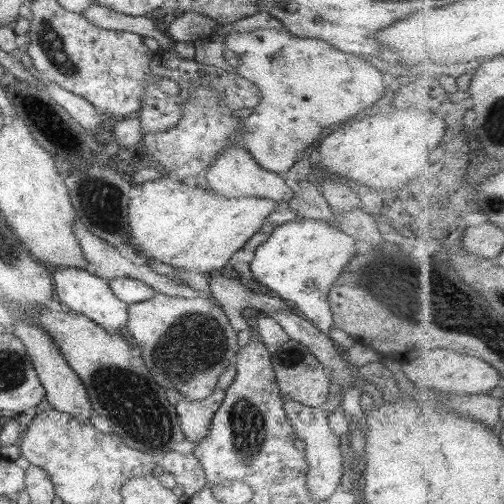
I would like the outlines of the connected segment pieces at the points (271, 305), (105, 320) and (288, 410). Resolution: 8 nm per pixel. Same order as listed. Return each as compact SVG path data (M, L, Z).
M221 272L211 273L208 281L208 293L221 305L231 328L237 338L237 347L243 349L250 340L249 324L241 317L241 311L246 307L271 314L292 309L288 301L256 291L250 284L238 278L225 277Z
M55 268L52 271L52 285L54 286L54 294L56 303L67 305L70 311L86 316L91 322L101 327L105 333L117 333L118 329L126 325L128 304L121 302L108 287L103 278L99 278L90 273L88 269L81 268Z
M281 395L283 401L283 411L285 411L287 420L291 423L295 431L296 438L305 442L304 457L306 458L308 468L305 476L308 491L312 496L311 499L315 503L325 502L335 487L339 484L343 474L341 467L341 452L339 451L339 437L335 436L329 424L327 423L327 415L329 412L321 407L307 407L299 402L289 400L287 396Z

